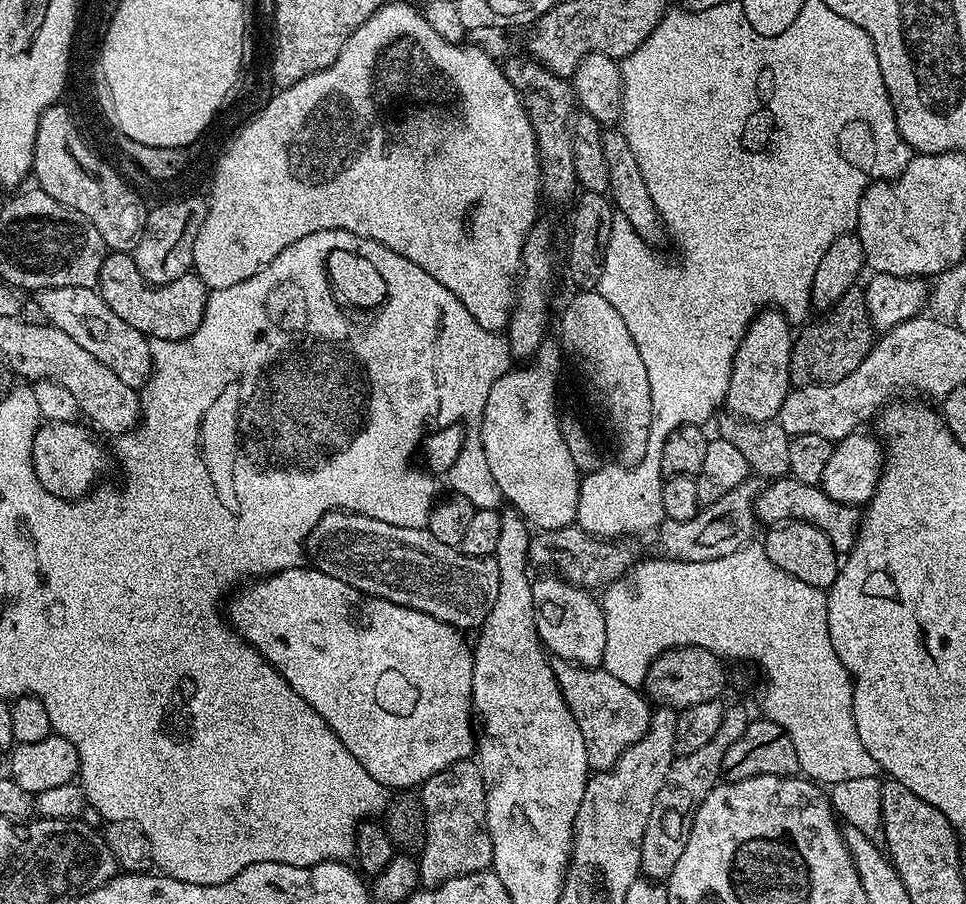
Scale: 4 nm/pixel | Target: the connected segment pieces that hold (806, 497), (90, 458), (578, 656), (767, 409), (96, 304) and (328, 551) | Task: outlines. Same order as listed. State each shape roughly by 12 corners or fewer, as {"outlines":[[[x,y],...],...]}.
{"outlines":[[[791,474],[756,493],[761,525],[809,524],[838,554],[856,545],[857,505]],[[80,422],[32,437],[38,482],[63,500],[97,487],[104,448]],[[556,574],[532,582],[540,643],[557,661],[599,668],[601,601]],[[757,312],[734,354],[726,408],[775,421],[792,379],[793,325]],[[42,288],[48,323],[126,386],[152,375],[149,337],[96,288]],[[327,512],[311,567],[354,590],[479,629],[495,559],[427,528]]]}

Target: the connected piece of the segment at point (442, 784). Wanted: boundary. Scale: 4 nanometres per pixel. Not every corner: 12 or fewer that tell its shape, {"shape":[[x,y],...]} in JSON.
{"shape":[[475,759],[420,785],[420,884],[489,871],[486,786]]}

